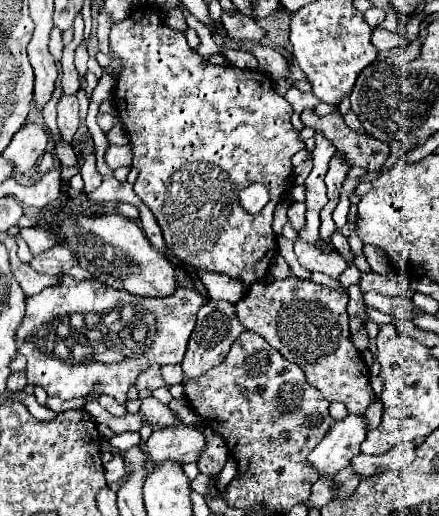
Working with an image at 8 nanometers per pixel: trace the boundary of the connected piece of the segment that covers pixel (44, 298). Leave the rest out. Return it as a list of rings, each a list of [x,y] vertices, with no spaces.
[[[71,276],[59,278],[59,286],[49,286],[27,298],[27,312],[17,330],[17,346],[27,358],[25,372],[29,384],[41,386],[49,396],[59,396],[61,400],[85,398],[89,392],[97,390],[99,394],[109,394],[119,402],[127,402],[129,386],[145,368],[153,364],[179,364],[183,360],[197,322],[197,312],[209,302],[209,298],[195,288],[179,288],[165,298],[141,298],[125,290],[109,288],[99,280],[77,282]]]

